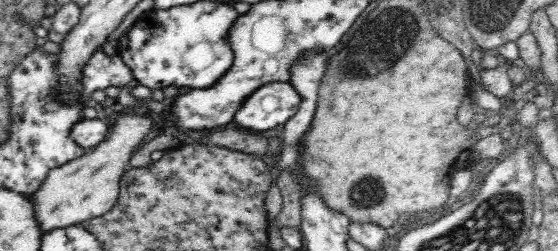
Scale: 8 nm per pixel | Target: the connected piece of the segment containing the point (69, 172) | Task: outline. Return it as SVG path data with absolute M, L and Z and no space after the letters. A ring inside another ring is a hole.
M125 109L112 118L107 137L81 157L68 161L47 173L43 185L31 194L35 216L42 233L71 225L81 225L93 217L108 213L119 200L119 181L129 166L129 160L136 153L137 145L145 141L145 135L153 133L157 123L147 113L131 113Z

